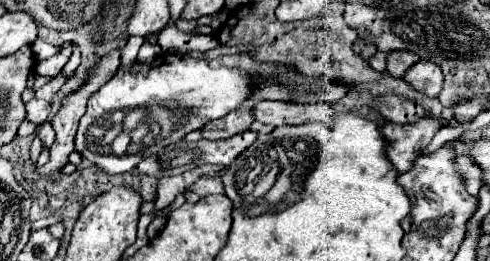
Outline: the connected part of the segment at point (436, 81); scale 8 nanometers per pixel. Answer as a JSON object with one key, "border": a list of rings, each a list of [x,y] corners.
{"border":[[[416,62],[406,74],[404,80],[410,82],[414,88],[426,92],[428,96],[438,96],[438,92],[442,90],[442,82],[444,82],[444,74],[440,70],[440,66],[434,66],[432,62]]]}

